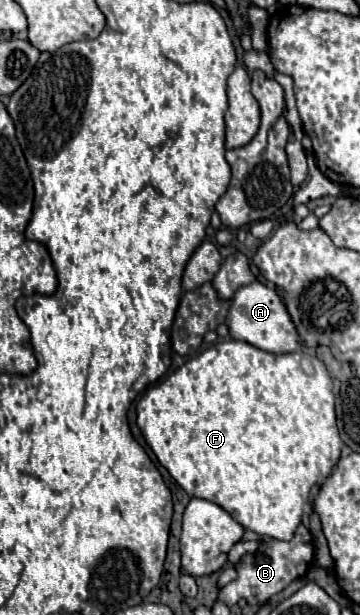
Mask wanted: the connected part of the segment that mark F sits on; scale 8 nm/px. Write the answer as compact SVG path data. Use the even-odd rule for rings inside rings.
M223 340L223 342L213 344L209 350L201 352L199 356L191 358L189 362L185 362L177 372L173 372L161 384L147 390L143 394L143 398L139 400L139 404L137 404L137 424L143 432L149 448L155 452L157 460L169 470L169 474L175 478L175 482L189 496L205 498L205 500L211 500L211 502L219 504L243 528L253 530L259 536L271 536L271 538L277 538L277 540L291 540L293 534L295 534L295 528L301 524L303 508L309 500L311 486L325 480L331 474L331 470L337 464L339 454L341 454L344 446L341 438L339 438L339 430L337 430L337 422L335 422L335 402L333 402L331 386L333 386L333 382L331 382L331 376L325 370L325 364L319 358L303 352L301 348L297 348L295 352L289 352L289 354L271 354L271 352L255 348L247 342Z

